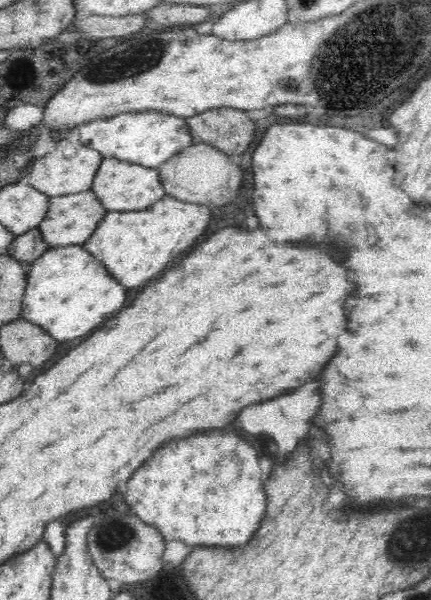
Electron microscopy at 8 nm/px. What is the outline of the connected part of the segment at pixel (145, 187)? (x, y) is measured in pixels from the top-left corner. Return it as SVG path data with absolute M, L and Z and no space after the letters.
M105 158L101 162L100 170L90 189L97 195L108 212L143 210L161 198L165 198L166 195L158 169L143 167L117 158Z

